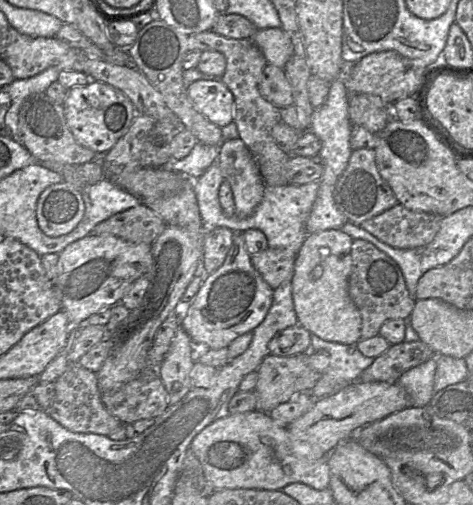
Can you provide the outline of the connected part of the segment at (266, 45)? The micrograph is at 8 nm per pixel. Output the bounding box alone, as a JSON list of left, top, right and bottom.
[251,28,292,69]

